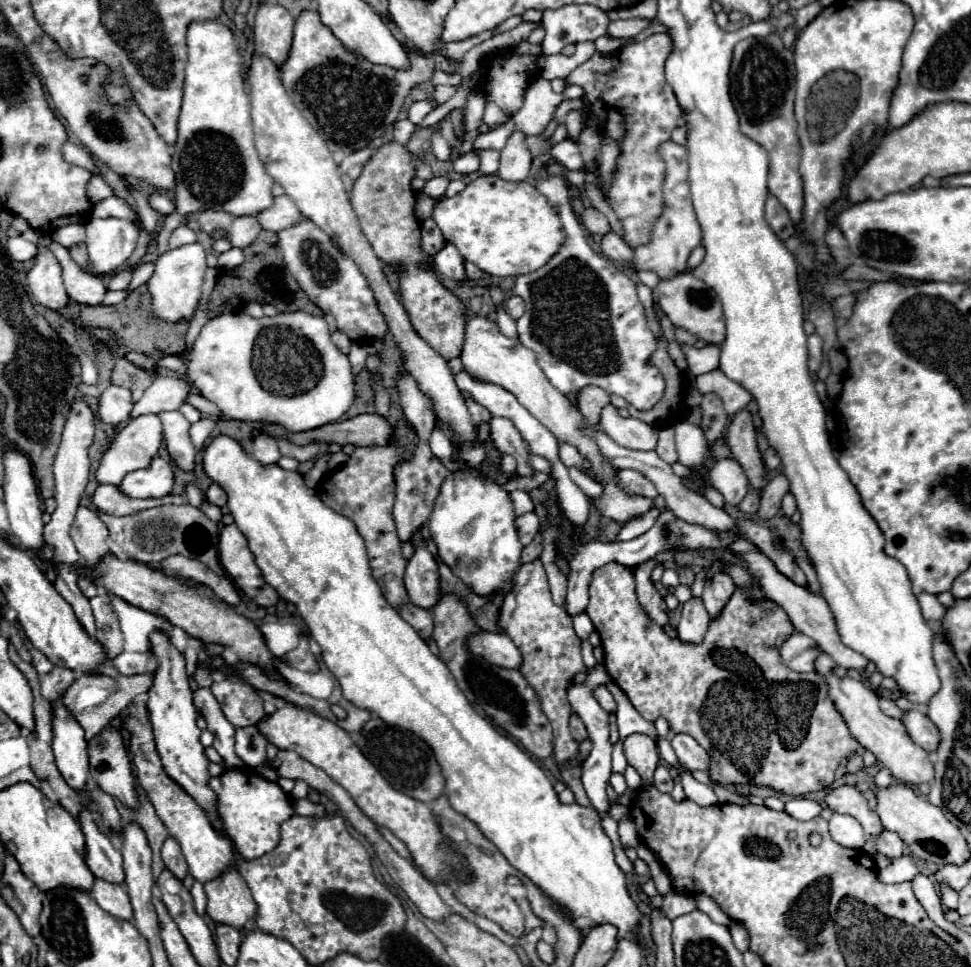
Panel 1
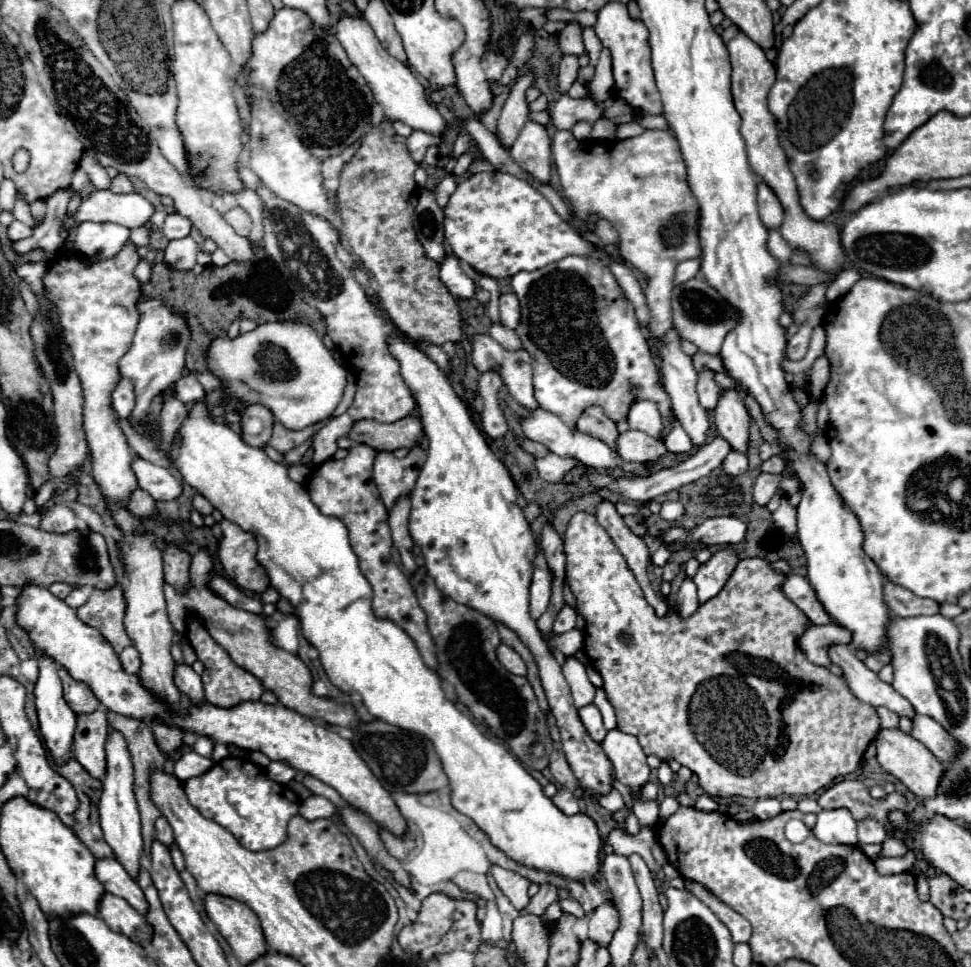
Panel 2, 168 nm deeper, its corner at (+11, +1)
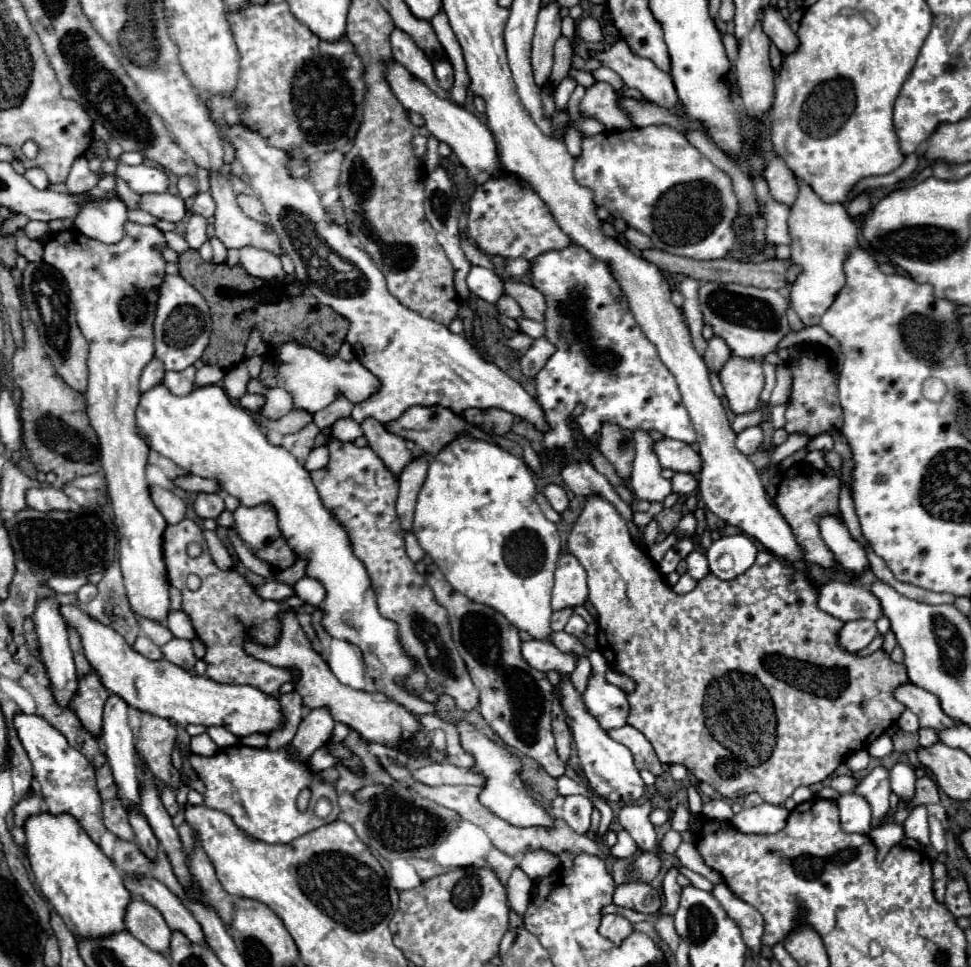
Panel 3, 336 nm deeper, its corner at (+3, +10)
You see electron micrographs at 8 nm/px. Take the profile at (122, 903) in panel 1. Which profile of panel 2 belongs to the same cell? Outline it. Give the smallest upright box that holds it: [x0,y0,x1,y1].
[97,892,153,946]

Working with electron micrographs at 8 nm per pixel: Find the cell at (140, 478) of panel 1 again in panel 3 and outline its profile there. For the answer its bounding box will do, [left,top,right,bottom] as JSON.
[175,475,221,493]

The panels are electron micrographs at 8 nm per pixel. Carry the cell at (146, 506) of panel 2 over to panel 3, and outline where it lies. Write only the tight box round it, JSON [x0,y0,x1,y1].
[151,485,185,523]

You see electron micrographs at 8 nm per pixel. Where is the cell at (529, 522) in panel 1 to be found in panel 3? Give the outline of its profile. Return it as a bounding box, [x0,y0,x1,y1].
[545,485,569,513]

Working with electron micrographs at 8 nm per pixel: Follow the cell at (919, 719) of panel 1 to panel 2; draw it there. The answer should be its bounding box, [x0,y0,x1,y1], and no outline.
[911,714,953,762]

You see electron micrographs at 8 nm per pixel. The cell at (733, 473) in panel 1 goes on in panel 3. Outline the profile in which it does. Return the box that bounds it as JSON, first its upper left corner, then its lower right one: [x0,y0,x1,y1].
[737,427,763,455]

